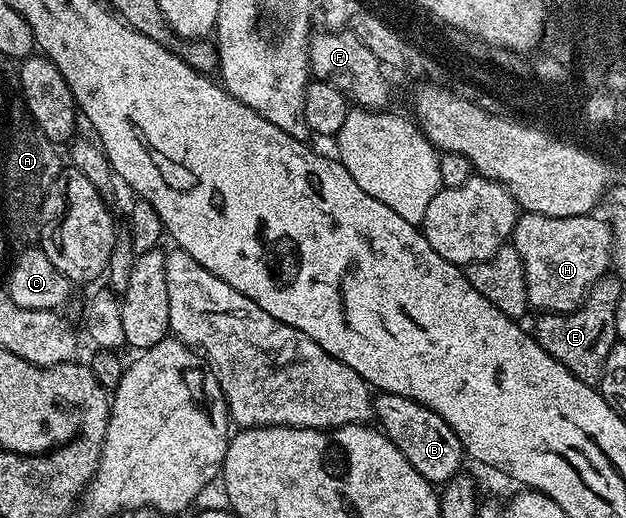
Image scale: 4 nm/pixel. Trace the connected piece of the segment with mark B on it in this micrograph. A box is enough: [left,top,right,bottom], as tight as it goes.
[374,392,466,486]

